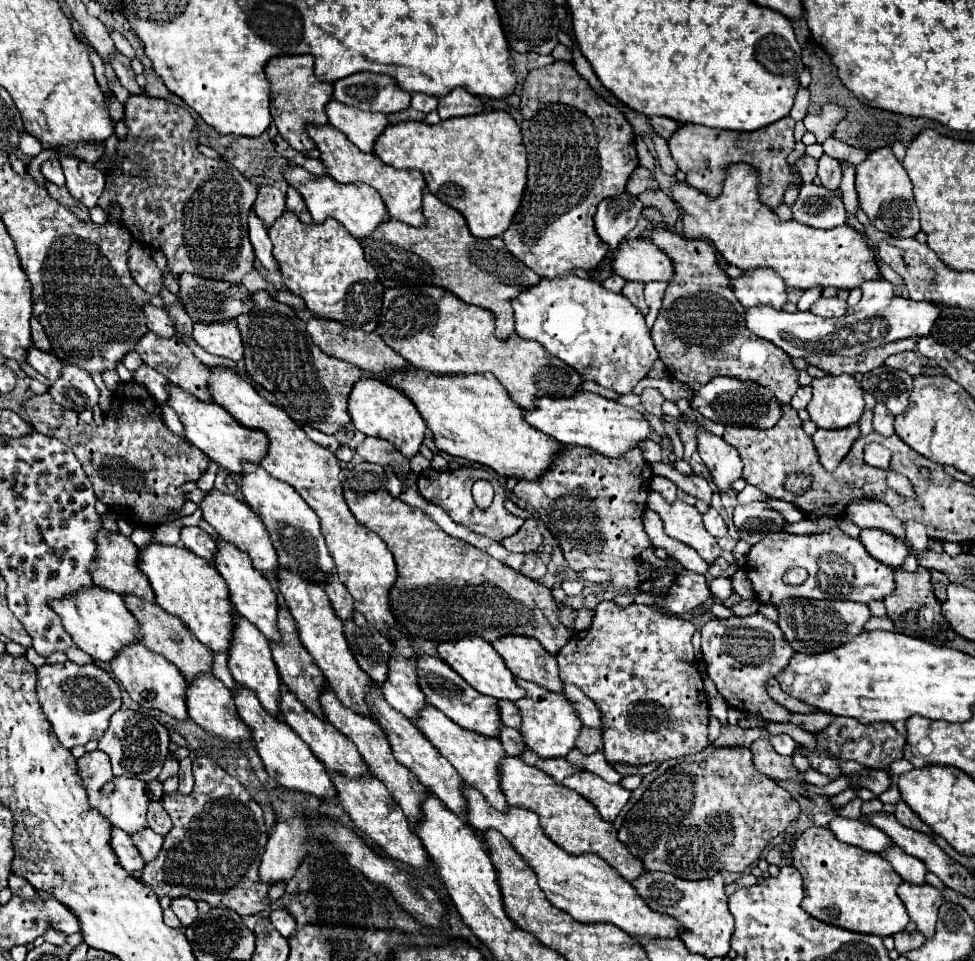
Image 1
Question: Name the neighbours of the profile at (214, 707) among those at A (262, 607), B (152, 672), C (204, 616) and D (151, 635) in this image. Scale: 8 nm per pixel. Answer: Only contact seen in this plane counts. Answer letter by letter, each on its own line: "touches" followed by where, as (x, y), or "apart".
A: apart
B: touches (186, 701)
C: apart
D: touches (200, 674)

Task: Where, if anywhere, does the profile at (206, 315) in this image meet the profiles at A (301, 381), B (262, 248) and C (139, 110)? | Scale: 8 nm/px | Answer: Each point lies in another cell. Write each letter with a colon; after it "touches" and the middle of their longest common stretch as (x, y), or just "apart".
A: touches (249, 310)
B: apart
C: touches (210, 278)

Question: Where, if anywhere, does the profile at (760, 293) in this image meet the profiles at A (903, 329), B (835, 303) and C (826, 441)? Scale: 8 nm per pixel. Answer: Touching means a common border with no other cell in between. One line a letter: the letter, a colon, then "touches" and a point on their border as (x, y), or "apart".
A: touches (765, 305)
B: apart
C: apart

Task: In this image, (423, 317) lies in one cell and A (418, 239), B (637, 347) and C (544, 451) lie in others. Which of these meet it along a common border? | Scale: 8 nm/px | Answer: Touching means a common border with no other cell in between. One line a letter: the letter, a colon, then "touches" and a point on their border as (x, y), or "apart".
A: touches (482, 308)
B: touches (551, 354)
C: touches (476, 374)

